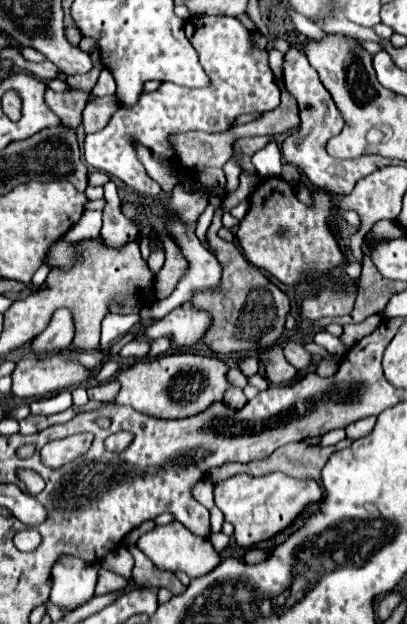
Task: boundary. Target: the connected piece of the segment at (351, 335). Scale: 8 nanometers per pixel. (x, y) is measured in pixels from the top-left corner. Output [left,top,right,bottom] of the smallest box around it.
[340,316,382,348]

